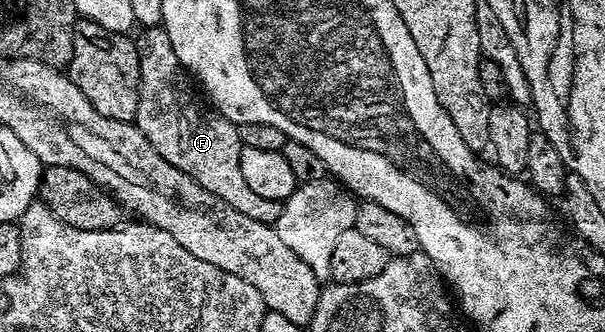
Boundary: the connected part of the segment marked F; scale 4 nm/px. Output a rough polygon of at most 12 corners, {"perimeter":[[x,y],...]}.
{"perimeter":[[165,28],[136,40],[136,123],[164,162],[232,210],[252,194],[238,125],[198,101]]}

